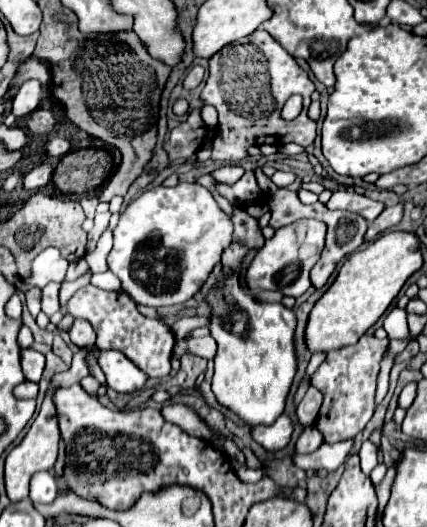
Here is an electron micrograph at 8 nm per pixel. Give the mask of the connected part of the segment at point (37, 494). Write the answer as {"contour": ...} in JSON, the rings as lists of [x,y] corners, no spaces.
{"contour":[[[41,471],[31,477],[29,499],[35,503],[51,503],[57,497],[57,483],[51,471]]]}

